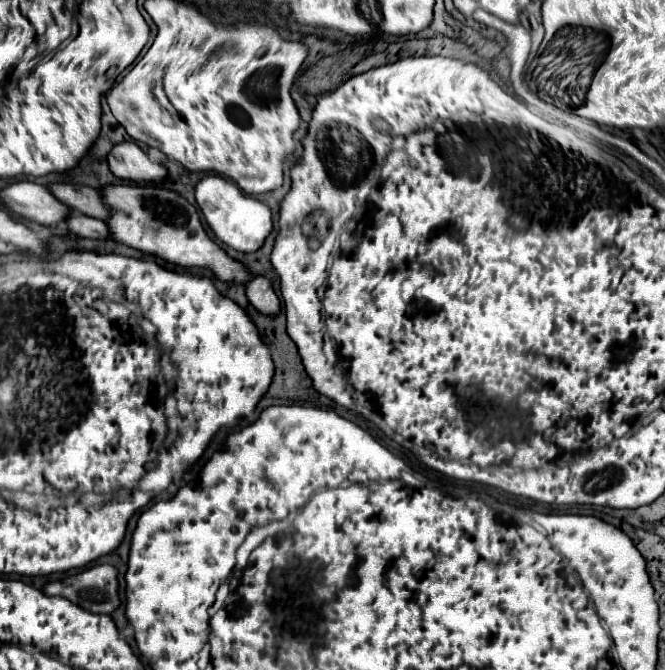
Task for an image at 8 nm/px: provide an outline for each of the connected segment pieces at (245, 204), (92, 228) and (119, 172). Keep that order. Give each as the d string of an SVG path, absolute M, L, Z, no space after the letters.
M209 175L197 183L195 199L215 237L229 249L235 249L239 253L255 253L273 231L271 209L265 203L245 195L233 181Z
M73 213L71 217L67 217L67 227L79 235L79 237L89 237L89 239L111 239L111 233L105 225L105 221L87 217L83 213Z
M123 141L113 147L109 153L109 167L123 181L161 183L169 179L169 171L163 165L153 163L133 141Z

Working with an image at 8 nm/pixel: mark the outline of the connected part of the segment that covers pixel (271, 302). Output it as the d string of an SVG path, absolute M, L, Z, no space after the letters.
M255 277L249 285L247 285L247 297L251 301L251 305L261 313L261 315L269 315L275 317L281 309L281 301L275 295L271 283L265 277Z

